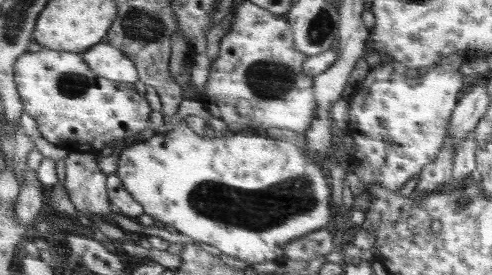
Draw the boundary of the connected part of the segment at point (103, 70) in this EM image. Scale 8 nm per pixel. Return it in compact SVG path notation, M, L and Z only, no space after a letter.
M104 41L84 54L86 61L99 76L118 83L135 84L141 81L137 63L114 44Z

